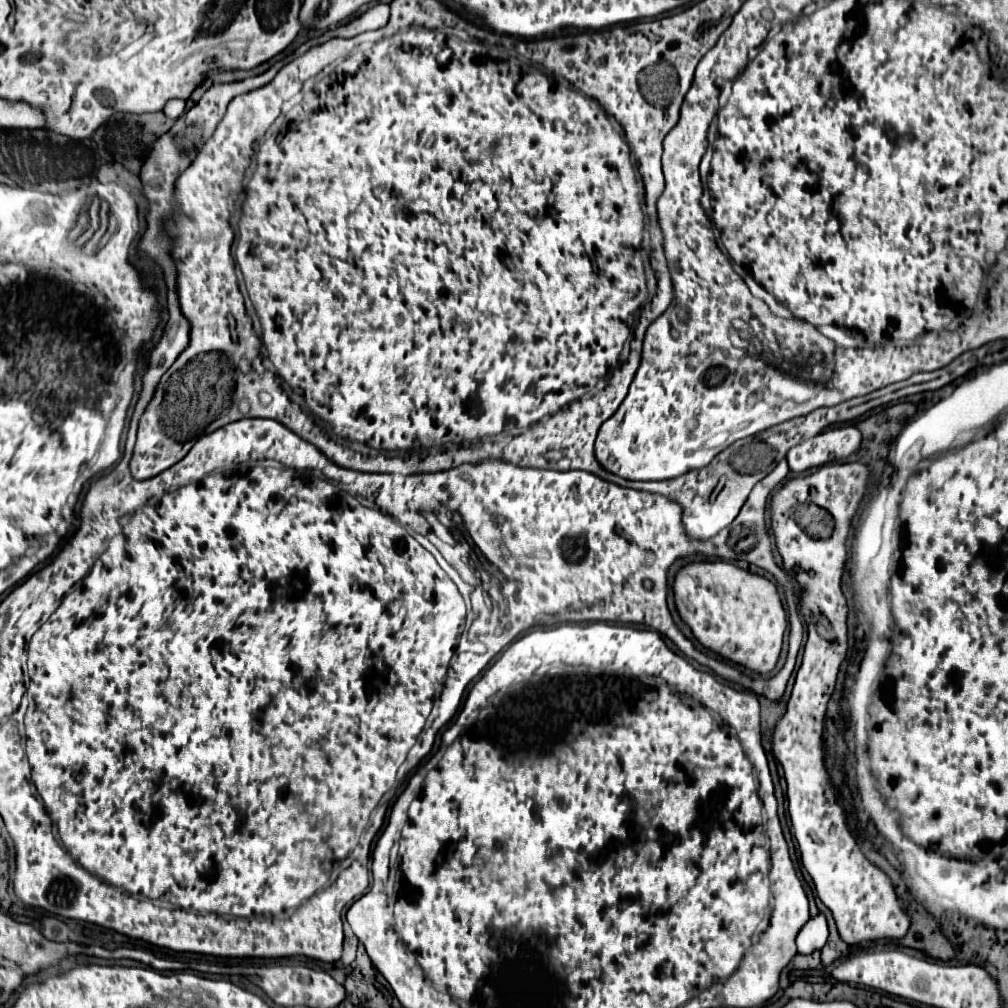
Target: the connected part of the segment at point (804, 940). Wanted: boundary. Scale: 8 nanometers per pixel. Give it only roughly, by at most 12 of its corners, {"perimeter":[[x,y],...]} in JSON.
{"perimeter":[[822,913],[810,917],[796,937],[798,953],[824,947],[828,925]]}

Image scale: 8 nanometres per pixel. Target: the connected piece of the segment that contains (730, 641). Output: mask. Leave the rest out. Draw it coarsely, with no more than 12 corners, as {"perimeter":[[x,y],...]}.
{"perimeter":[[688,563],[672,591],[700,645],[758,675],[788,621],[770,579]]}

